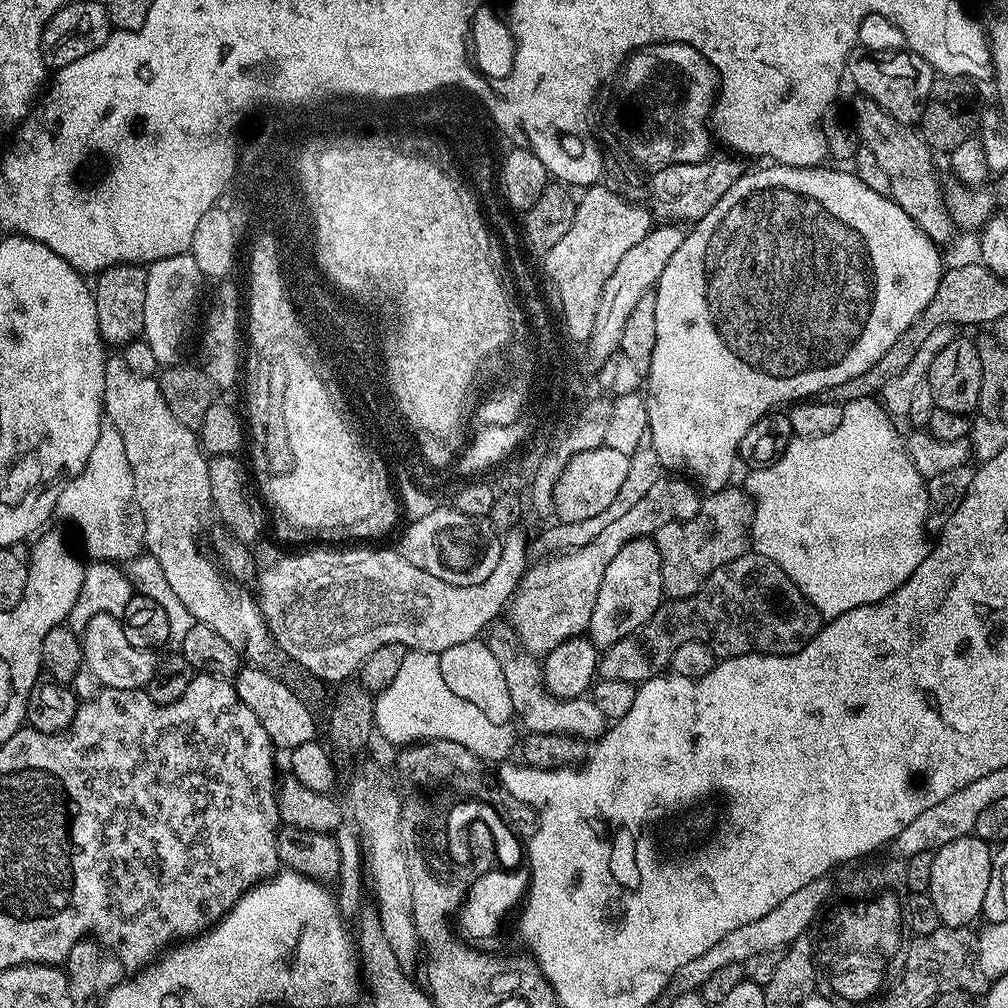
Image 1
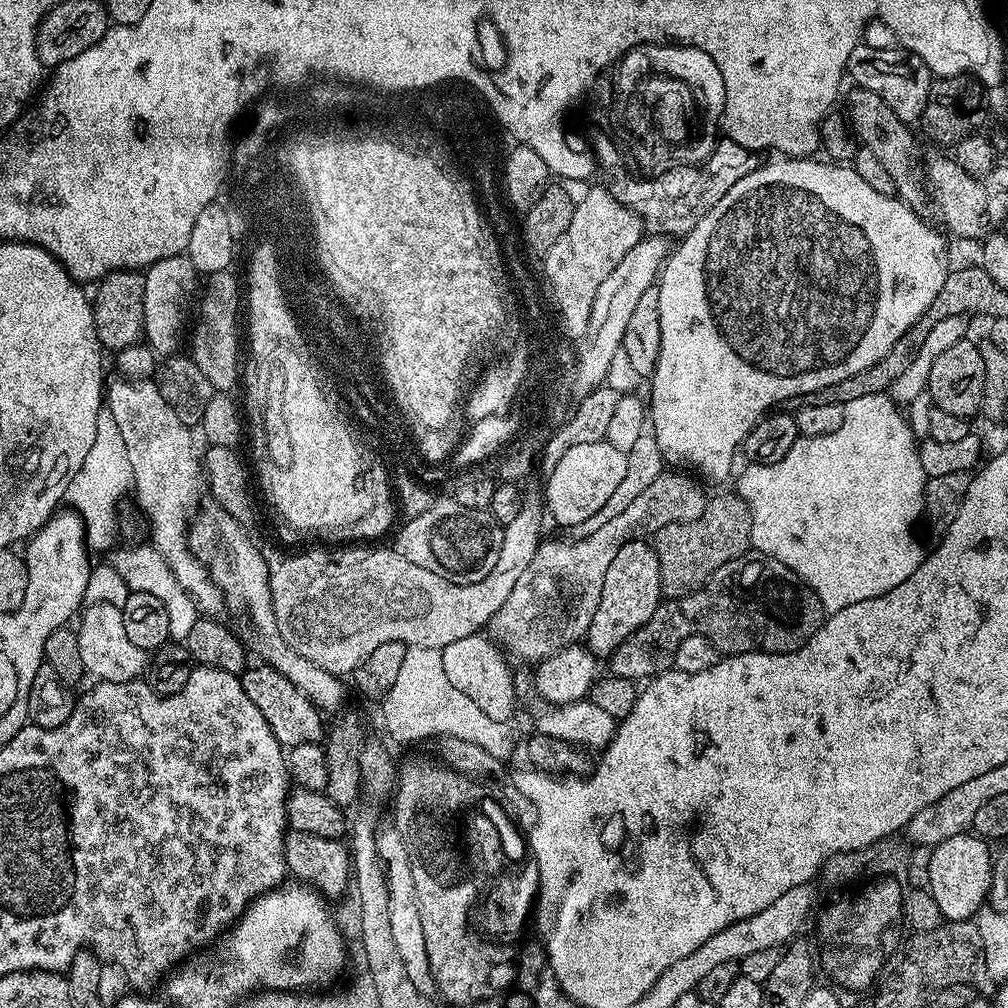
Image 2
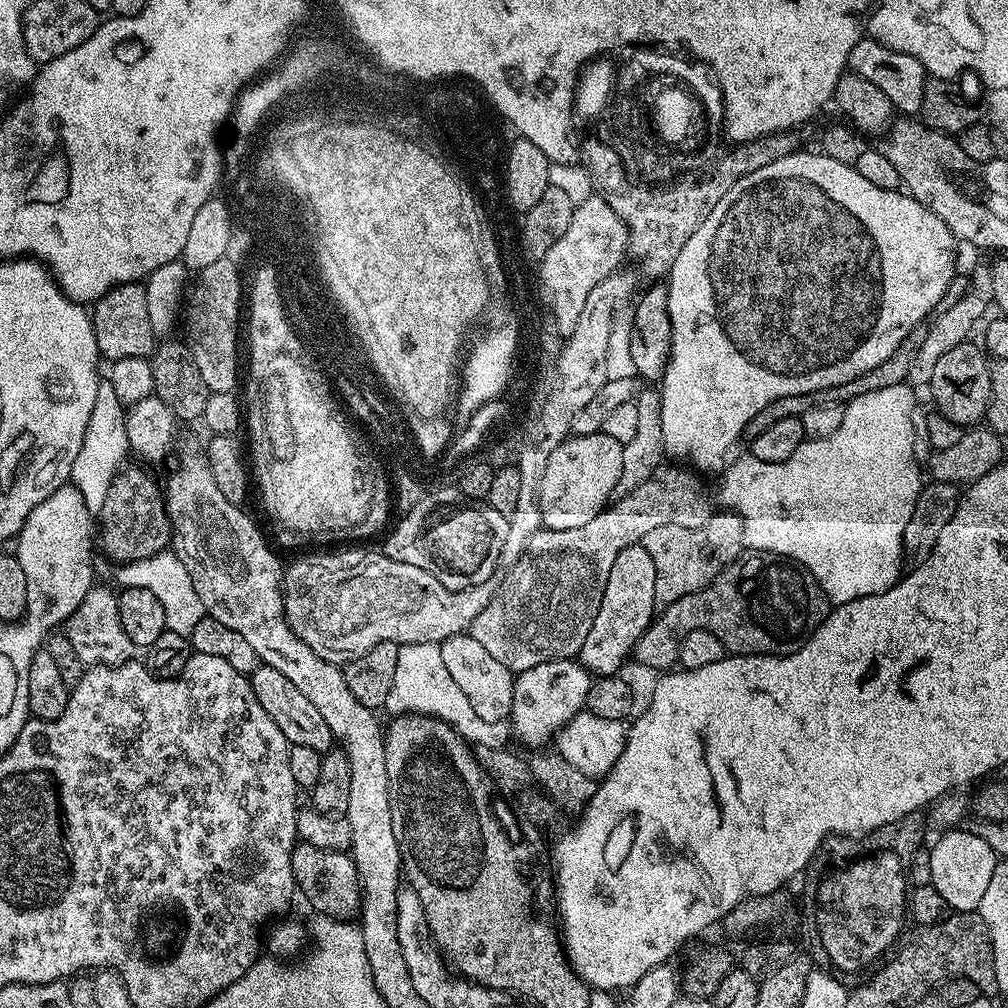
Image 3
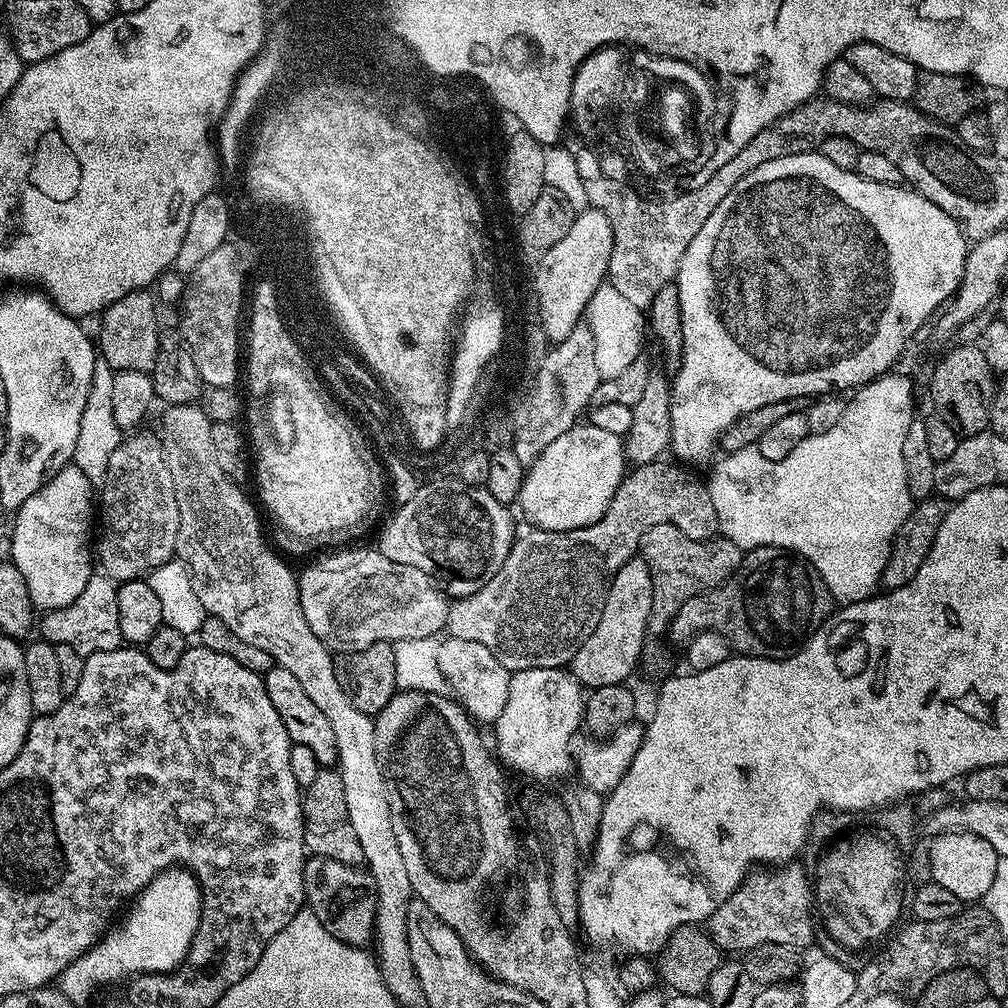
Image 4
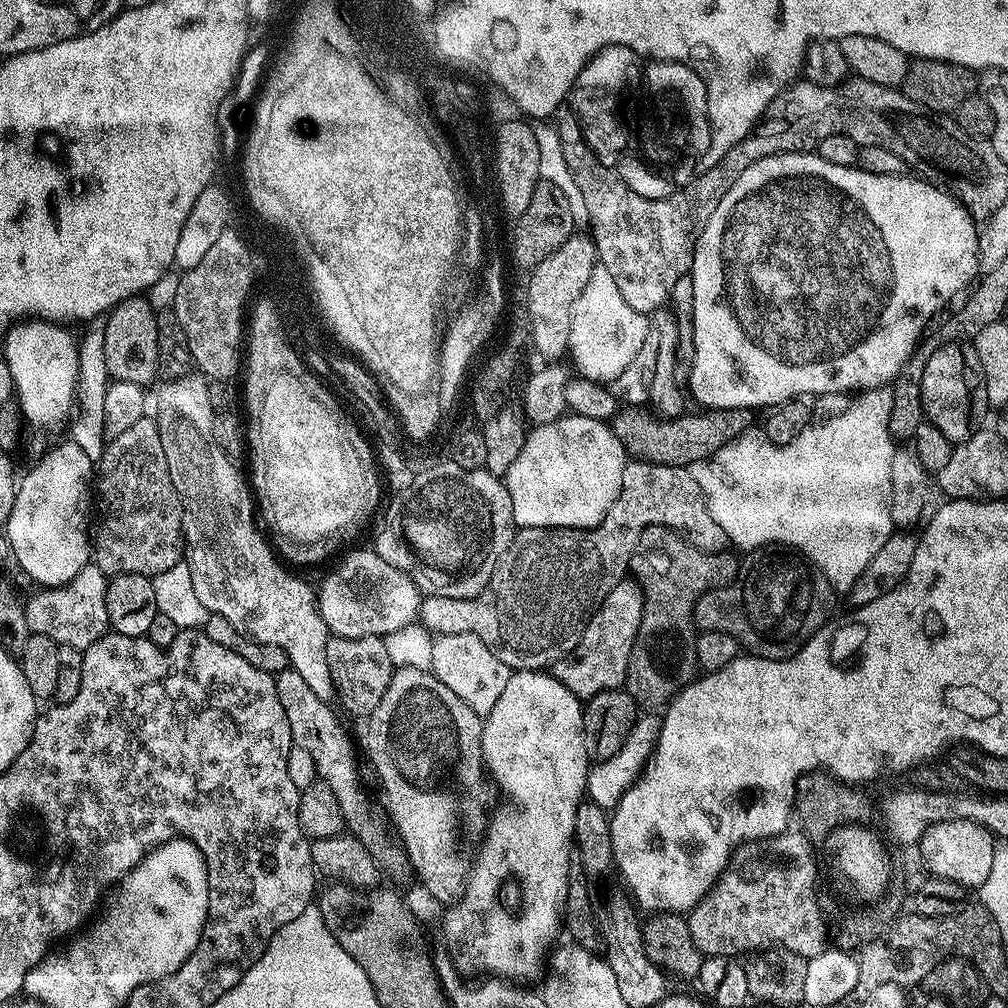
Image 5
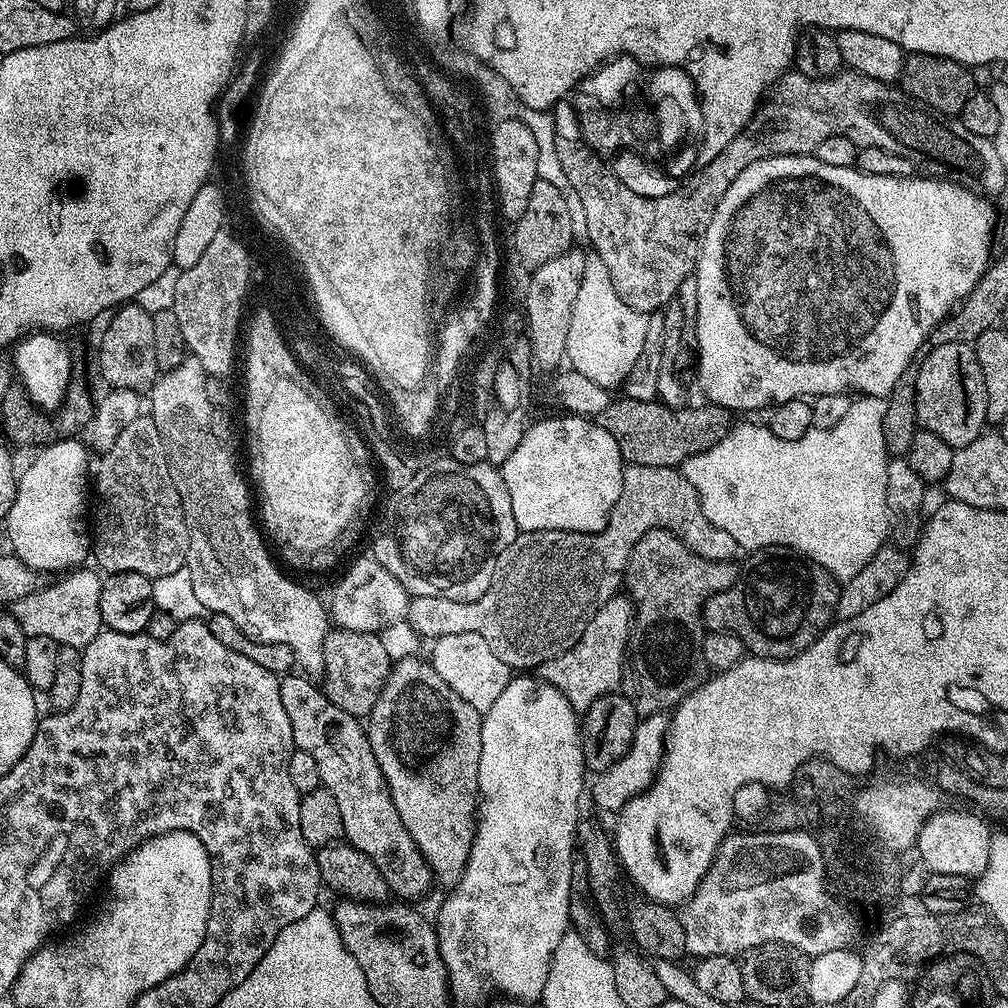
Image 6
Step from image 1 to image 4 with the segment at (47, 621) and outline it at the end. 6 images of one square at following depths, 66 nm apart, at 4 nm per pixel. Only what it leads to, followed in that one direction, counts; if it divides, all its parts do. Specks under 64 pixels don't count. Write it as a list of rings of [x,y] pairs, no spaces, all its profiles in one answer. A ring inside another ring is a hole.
[[[69,466],[48,477],[40,491],[34,493],[30,498],[26,498],[24,505],[14,513],[16,525],[12,528],[12,553],[10,553],[10,559],[12,563],[18,565],[22,570],[22,578],[26,578],[26,590],[30,590],[30,598],[41,613],[50,612],[53,608],[70,606],[70,602],[74,602],[74,598],[78,598],[78,594],[82,594],[82,590],[86,590],[86,582],[94,575],[94,552],[90,547],[90,533],[94,528],[94,490],[92,494],[92,488],[94,488],[93,481],[89,480],[86,474],[82,474],[82,470]]]

